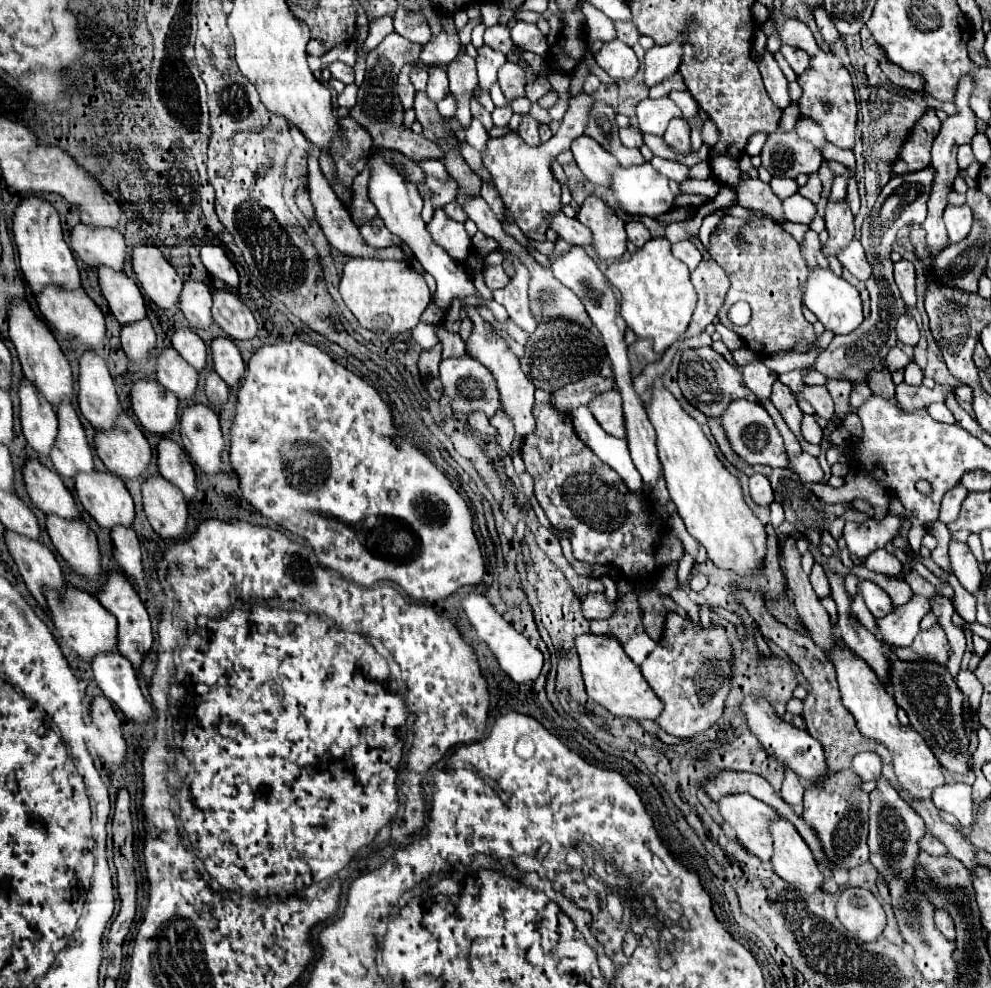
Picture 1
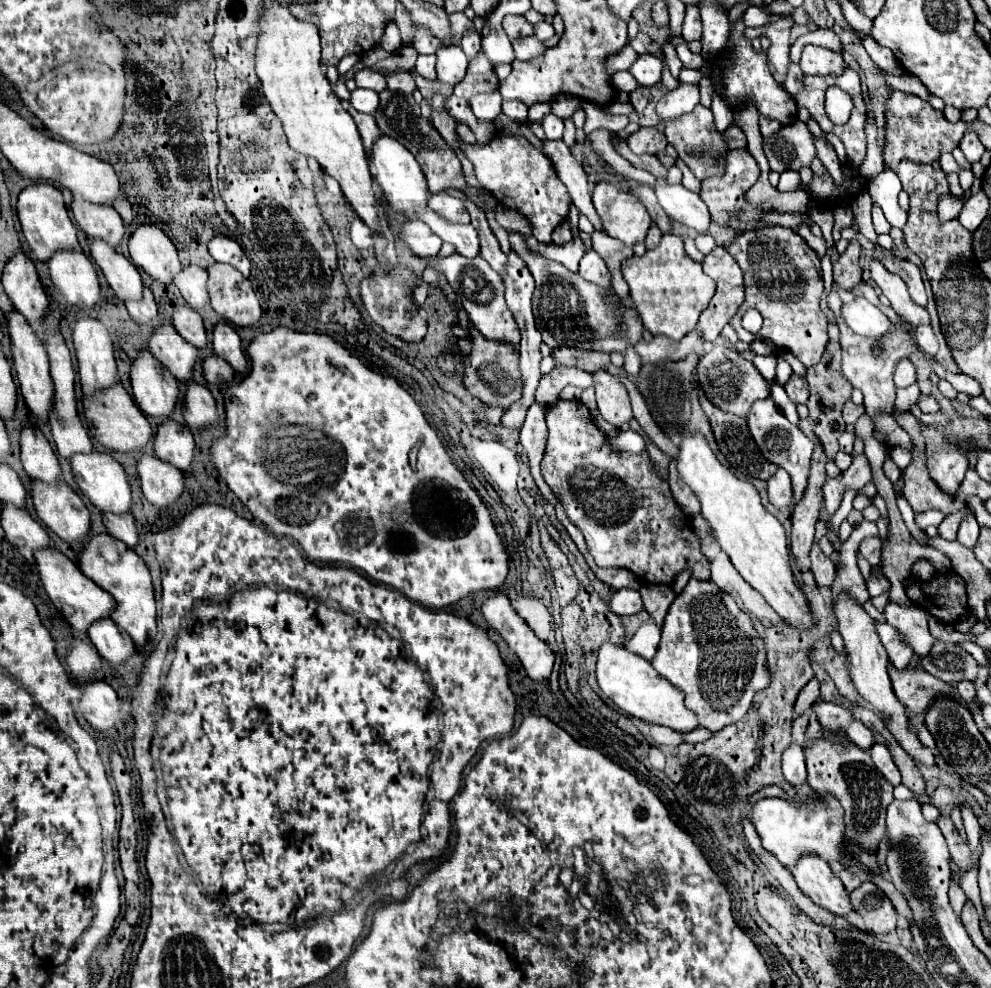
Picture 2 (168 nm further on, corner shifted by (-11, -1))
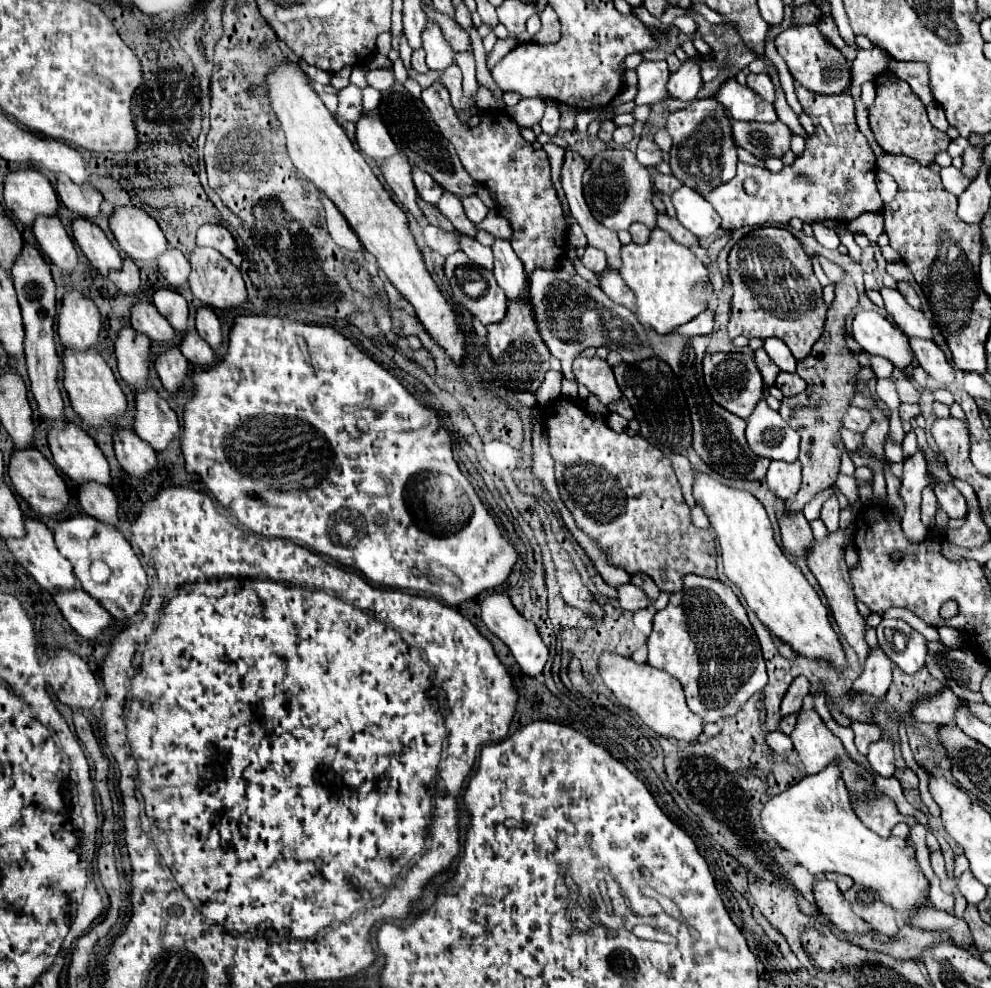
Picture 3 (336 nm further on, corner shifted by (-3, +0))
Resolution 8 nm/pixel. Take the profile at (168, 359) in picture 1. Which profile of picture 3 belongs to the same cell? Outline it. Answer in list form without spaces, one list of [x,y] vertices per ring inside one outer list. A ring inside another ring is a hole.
[[[138,301],[132,305],[130,323],[136,331],[148,335],[152,341],[158,341],[160,345],[170,345],[176,335],[172,325],[148,301]]]

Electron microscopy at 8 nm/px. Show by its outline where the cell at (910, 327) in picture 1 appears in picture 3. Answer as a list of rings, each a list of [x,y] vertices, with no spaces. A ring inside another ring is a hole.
[[[910,339],[910,343],[912,343],[912,351],[914,351],[920,367],[930,377],[934,377],[944,387],[954,383],[954,367],[948,363],[944,351],[934,341]]]

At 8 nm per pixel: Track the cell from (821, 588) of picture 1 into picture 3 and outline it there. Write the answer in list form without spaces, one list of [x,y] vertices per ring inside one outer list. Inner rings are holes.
[[[778,511],[778,523],[782,531],[782,545],[792,555],[806,555],[808,545],[812,543],[812,531],[804,517],[804,513],[790,513],[790,511]]]

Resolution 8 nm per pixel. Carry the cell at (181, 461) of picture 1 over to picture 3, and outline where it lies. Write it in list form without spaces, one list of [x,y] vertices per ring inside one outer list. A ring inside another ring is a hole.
[[[152,385],[136,389],[136,411],[134,411],[134,431],[156,451],[164,451],[170,441],[180,433],[180,423],[176,413],[170,409],[166,399],[162,399]]]

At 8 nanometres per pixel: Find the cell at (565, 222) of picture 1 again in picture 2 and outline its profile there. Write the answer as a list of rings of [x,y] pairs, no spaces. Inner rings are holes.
[[[594,230],[590,234],[590,240],[592,240],[592,250],[604,258],[604,262],[612,274],[612,286],[616,288],[616,292],[620,292],[620,296],[628,298],[628,284],[624,284],[620,264],[622,264],[622,260],[632,256],[632,250],[624,248],[624,244],[620,244],[620,240],[612,240],[608,234],[598,232],[598,230]]]

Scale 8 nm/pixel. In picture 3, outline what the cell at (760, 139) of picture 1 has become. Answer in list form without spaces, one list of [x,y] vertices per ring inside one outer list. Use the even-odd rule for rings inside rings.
[[[730,79],[720,87],[716,93],[716,99],[724,103],[724,107],[730,111],[732,119],[736,121],[764,121],[772,123],[778,119],[774,105],[764,101],[758,93],[754,93],[750,87],[740,85],[736,79]]]

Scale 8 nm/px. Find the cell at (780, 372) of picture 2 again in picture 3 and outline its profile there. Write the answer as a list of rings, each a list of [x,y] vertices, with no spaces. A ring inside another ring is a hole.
[[[765,388],[754,413],[746,419],[746,441],[750,449],[760,457],[792,463],[798,457],[800,435],[788,423],[784,423],[778,411],[766,405],[767,393],[768,388]]]

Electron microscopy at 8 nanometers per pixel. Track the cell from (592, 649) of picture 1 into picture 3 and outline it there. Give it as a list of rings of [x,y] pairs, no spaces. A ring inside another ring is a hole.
[[[612,653],[602,655],[600,675],[602,675],[606,687],[610,687],[610,691],[616,695],[616,699],[622,705],[626,705],[628,709],[632,709],[634,713],[638,713],[638,717],[658,735],[692,743],[702,733],[702,727],[704,727],[702,719],[688,709],[688,705],[684,701],[682,685],[672,675],[668,675],[656,667],[640,665],[628,657],[612,655]]]

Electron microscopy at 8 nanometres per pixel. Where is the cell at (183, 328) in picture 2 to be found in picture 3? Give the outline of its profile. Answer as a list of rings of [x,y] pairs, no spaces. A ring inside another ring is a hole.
[[[158,289],[152,295],[152,301],[156,309],[168,319],[168,323],[184,333],[186,331],[186,321],[188,321],[188,305],[186,299],[176,291],[176,289]]]

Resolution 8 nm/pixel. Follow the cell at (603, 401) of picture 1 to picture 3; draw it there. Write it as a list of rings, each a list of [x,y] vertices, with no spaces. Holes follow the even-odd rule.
[[[578,355],[574,359],[574,377],[578,383],[586,385],[590,393],[598,395],[598,399],[602,401],[602,405],[610,405],[612,401],[620,399],[620,389],[616,385],[612,367],[600,359],[600,357],[582,357]]]

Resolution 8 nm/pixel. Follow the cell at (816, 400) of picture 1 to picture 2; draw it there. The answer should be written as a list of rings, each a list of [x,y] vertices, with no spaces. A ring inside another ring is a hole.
[[[848,400],[844,404],[844,422],[846,424],[854,424],[862,414],[864,414],[864,408],[862,406],[856,406],[852,400]]]

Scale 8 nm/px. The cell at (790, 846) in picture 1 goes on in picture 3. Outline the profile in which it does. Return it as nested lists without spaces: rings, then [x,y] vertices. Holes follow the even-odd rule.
[[[824,879],[814,887],[814,901],[818,911],[832,923],[836,925],[840,931],[844,933],[856,933],[856,935],[864,935],[868,931],[872,931],[872,927],[858,917],[850,903],[842,897],[840,889],[836,887],[836,883]]]

